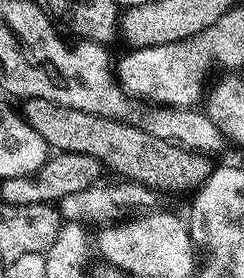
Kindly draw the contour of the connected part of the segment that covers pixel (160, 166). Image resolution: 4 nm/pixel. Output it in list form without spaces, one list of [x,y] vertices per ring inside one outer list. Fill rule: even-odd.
[[[43,99],[25,100],[21,104],[20,114],[28,125],[32,125],[32,129],[36,129],[36,133],[40,133],[40,137],[44,137],[44,141],[55,152],[84,153],[88,157],[96,157],[107,172],[115,171],[115,176],[150,187],[159,193],[193,192],[190,183],[199,188],[212,170],[211,156],[204,155],[201,151],[190,151],[160,137],[148,137],[148,133],[108,117],[84,113],[80,109],[69,109],[68,113],[64,114],[63,108]],[[73,118],[82,122],[82,140],[79,143],[78,123]]]

